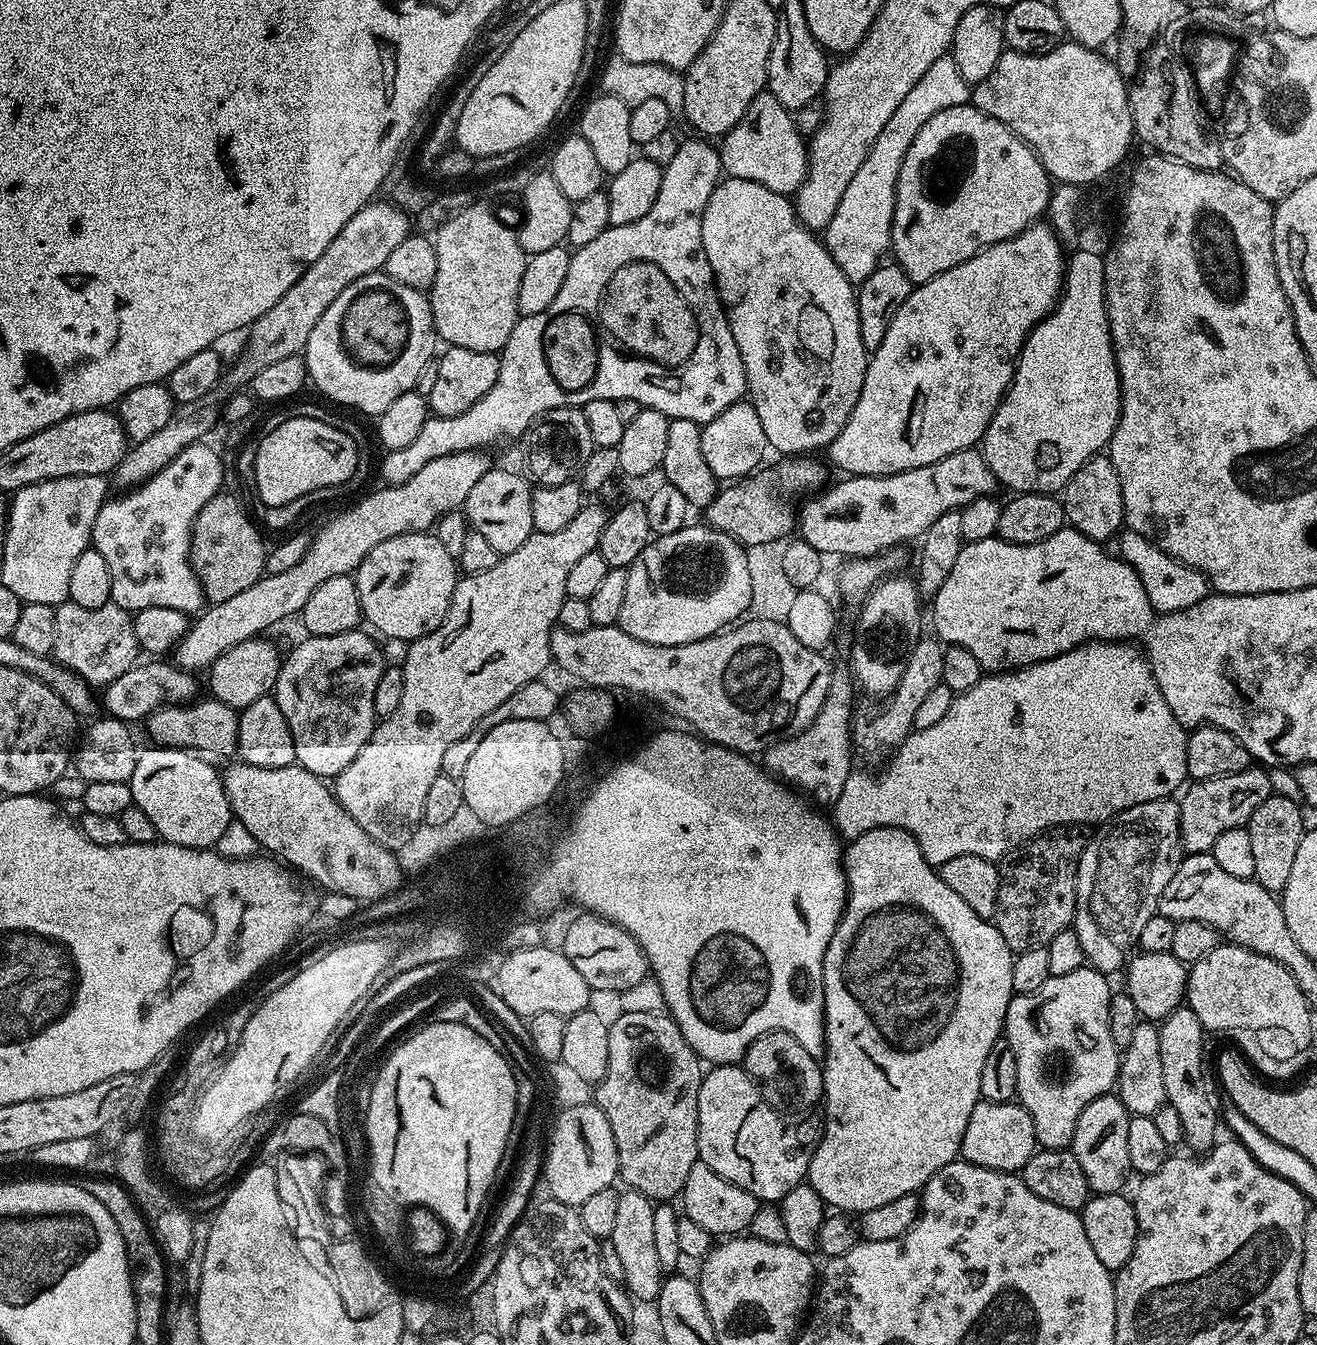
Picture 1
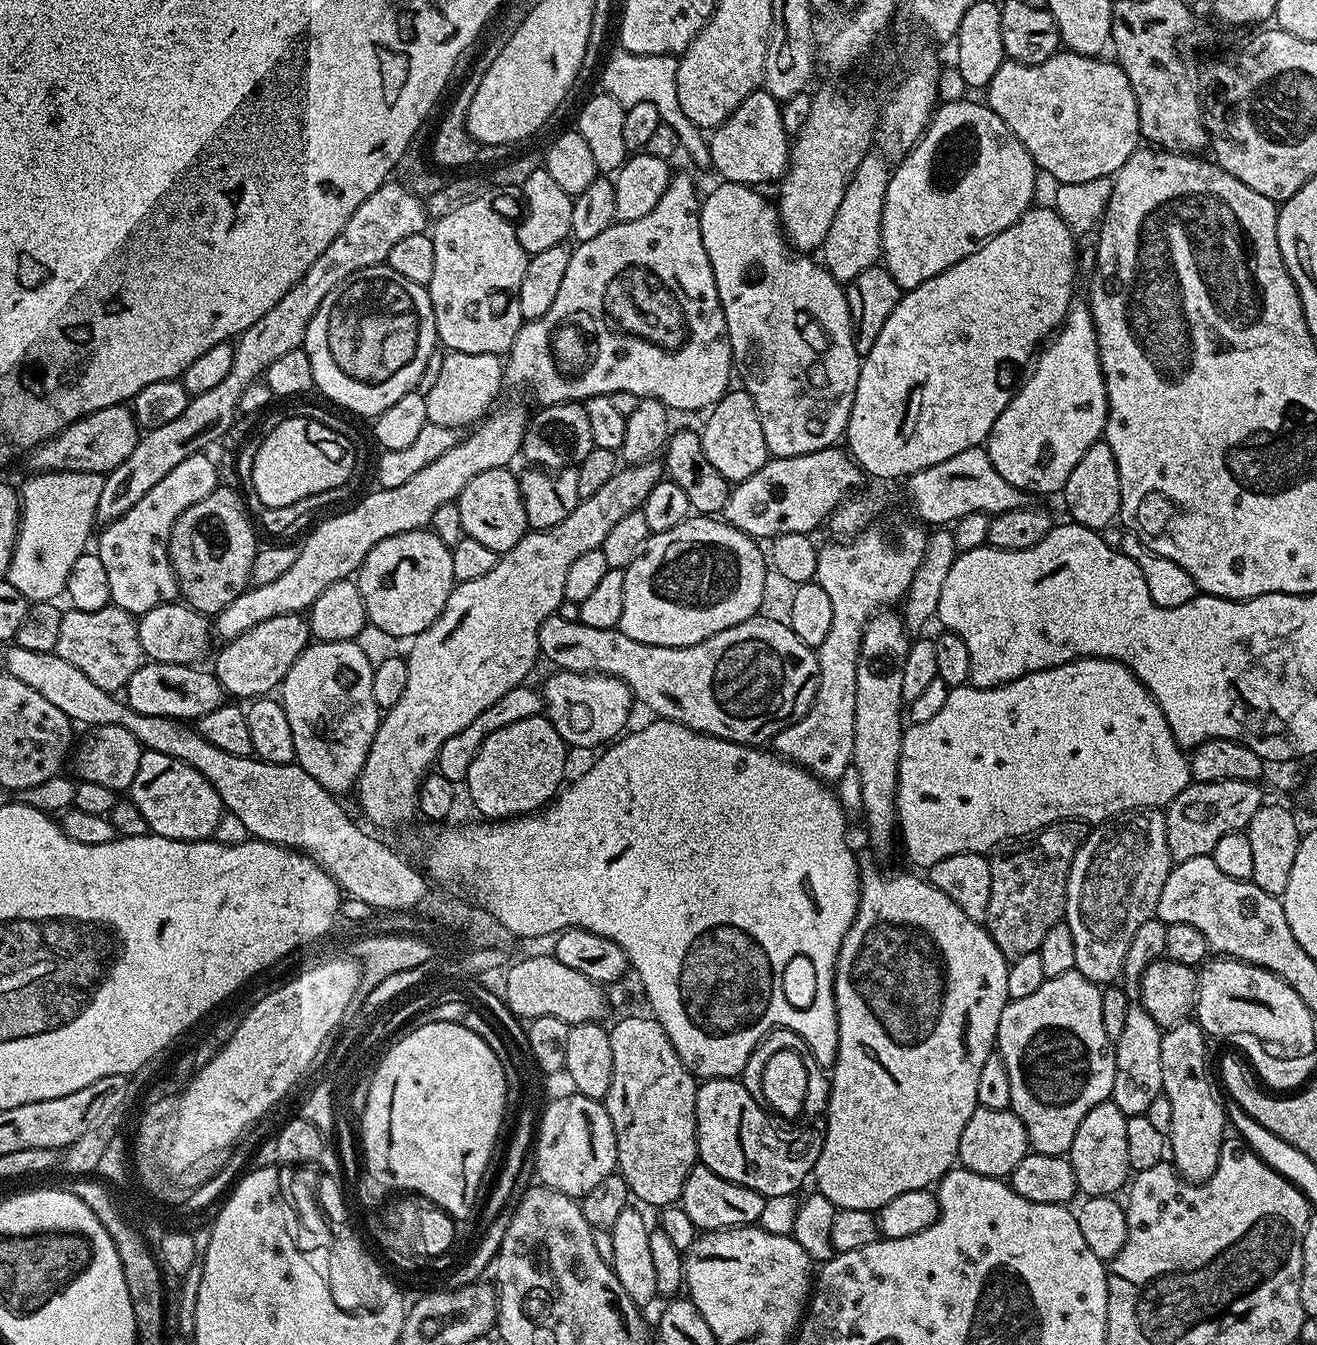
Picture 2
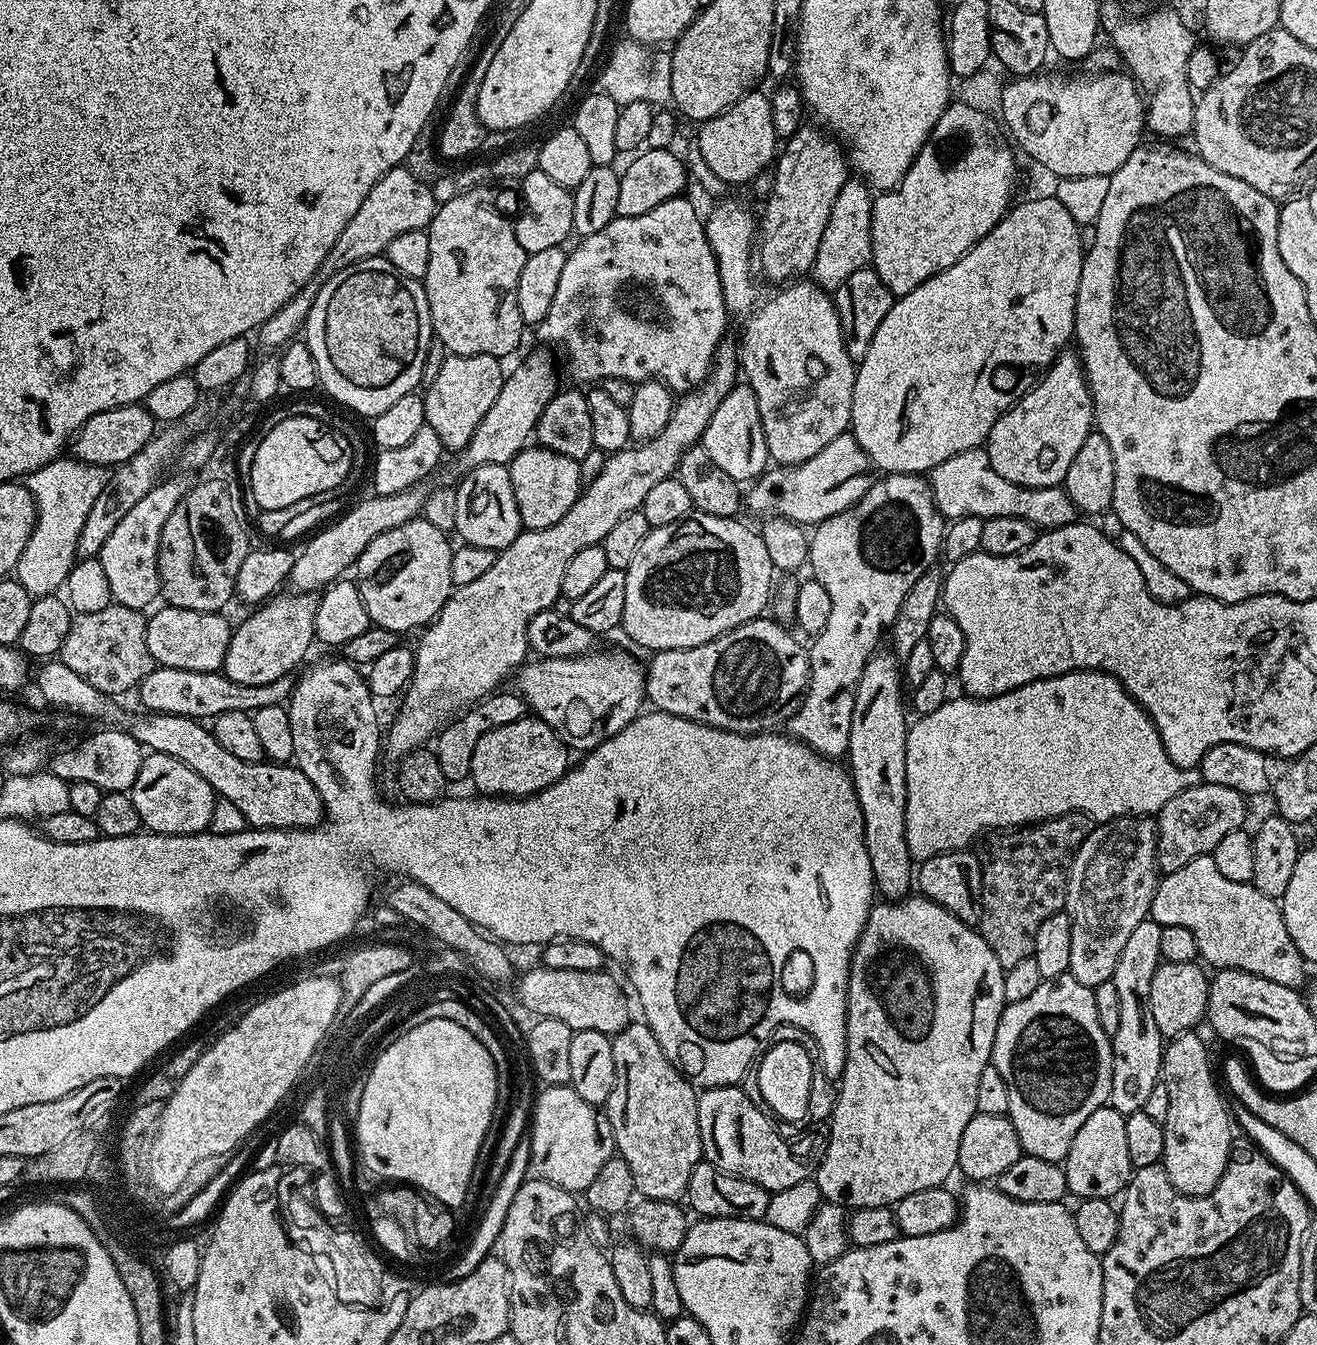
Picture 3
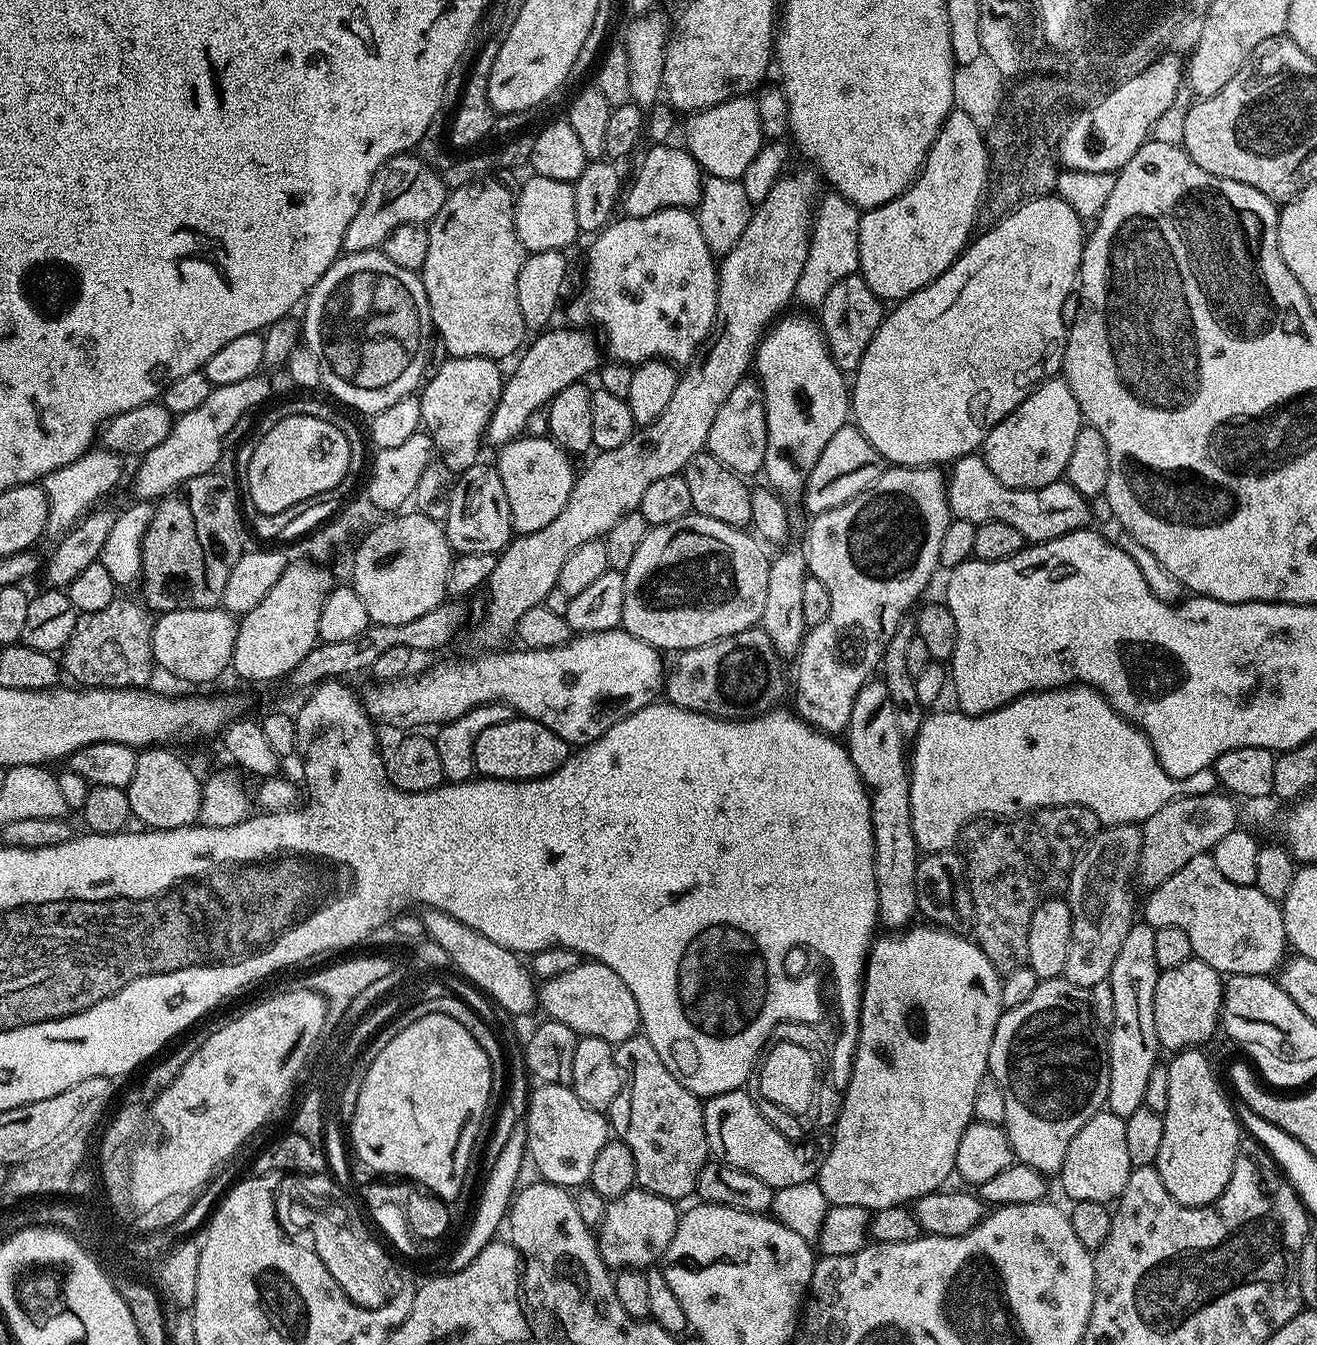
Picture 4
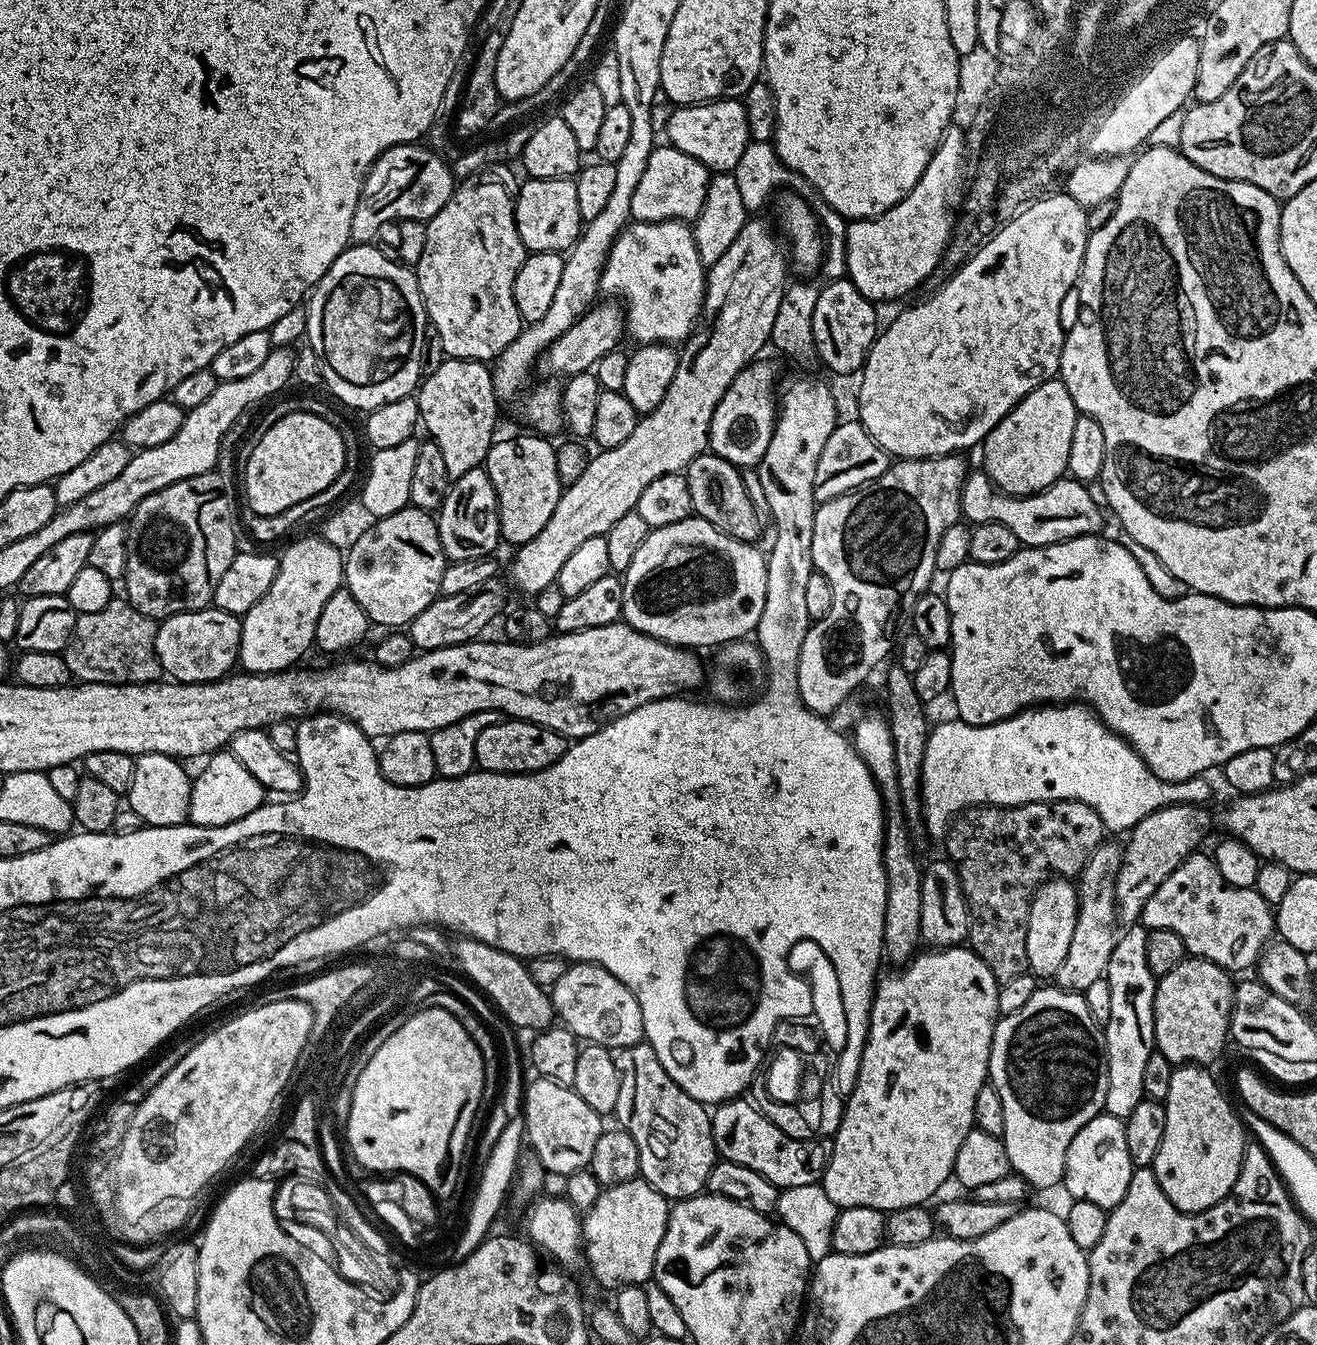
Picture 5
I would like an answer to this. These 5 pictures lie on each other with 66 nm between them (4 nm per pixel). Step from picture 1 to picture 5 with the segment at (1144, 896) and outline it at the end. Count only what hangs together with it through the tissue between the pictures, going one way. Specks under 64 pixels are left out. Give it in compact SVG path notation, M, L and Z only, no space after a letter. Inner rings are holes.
M1105 842L1099 844L1092 852L1092 857L1087 860L1083 868L1079 869L1080 880L1075 881L1076 893L1078 894L1078 918L1074 922L1074 938L1070 938L1070 950L1062 966L1058 966L1058 974L1054 978L1057 988L1064 988L1067 992L1083 992L1086 986L1105 979L1110 962L1110 954L1116 945L1118 935L1118 921L1116 918L1116 875L1124 861L1124 849L1118 843Z

